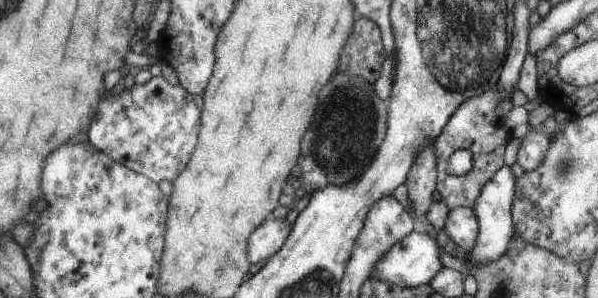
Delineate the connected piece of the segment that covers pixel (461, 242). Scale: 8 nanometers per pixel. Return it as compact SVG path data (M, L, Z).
M454 207L448 210L444 220L444 232L464 254L475 246L479 225L475 212L470 207Z

